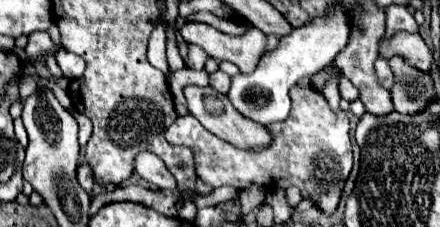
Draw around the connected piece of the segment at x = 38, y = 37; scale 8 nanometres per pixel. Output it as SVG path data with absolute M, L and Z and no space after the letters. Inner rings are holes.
M36 31L32 35L28 35L28 45L26 45L26 55L30 63L36 63L42 55L46 55L48 51L54 51L56 45L50 39L50 35L46 31Z

